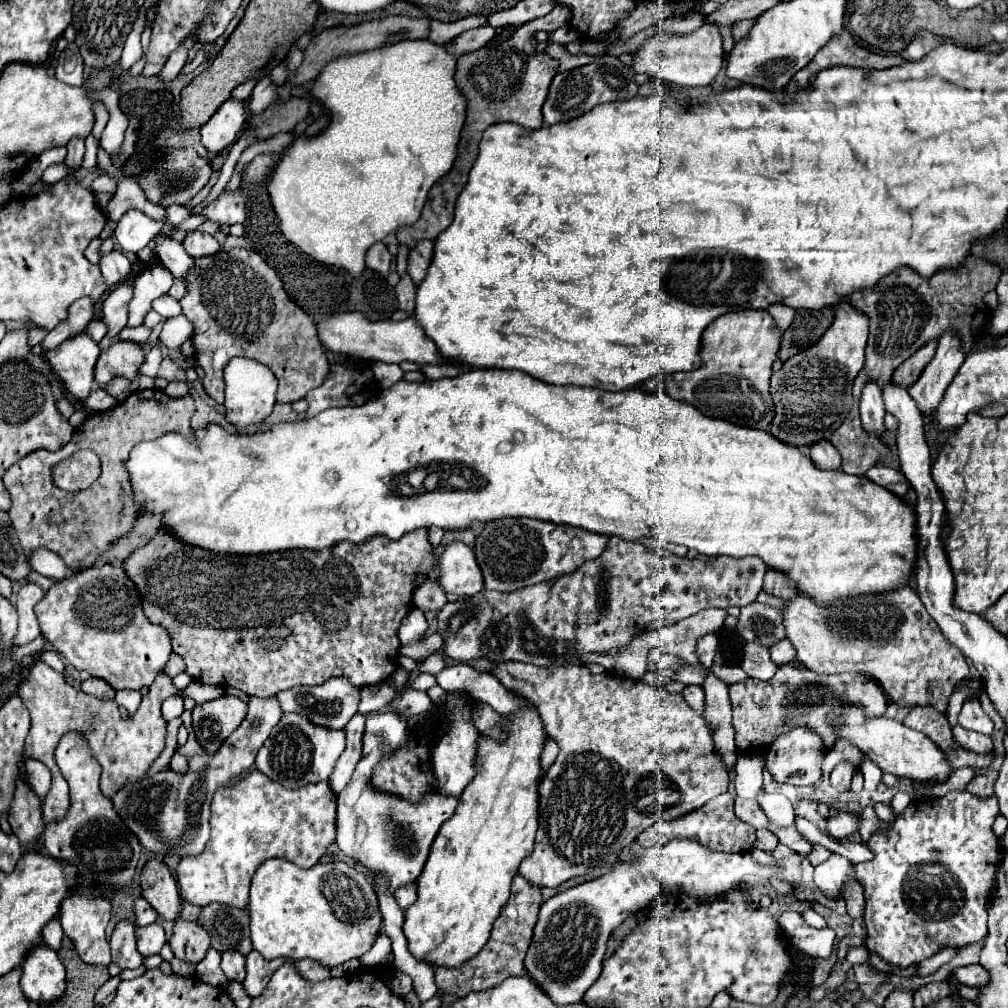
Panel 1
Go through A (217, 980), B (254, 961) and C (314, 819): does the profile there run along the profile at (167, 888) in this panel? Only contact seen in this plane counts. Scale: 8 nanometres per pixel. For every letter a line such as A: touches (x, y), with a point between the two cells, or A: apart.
A: apart
B: apart
C: touches (177, 884)

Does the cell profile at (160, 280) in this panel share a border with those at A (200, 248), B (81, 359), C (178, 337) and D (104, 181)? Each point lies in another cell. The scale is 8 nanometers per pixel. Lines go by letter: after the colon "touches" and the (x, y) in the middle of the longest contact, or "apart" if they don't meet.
A: apart
B: apart
C: apart
D: apart

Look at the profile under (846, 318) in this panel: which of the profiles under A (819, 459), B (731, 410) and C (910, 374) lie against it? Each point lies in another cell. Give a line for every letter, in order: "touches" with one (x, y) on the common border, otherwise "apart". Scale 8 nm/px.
A: touches (815, 441)
B: touches (772, 401)
C: apart

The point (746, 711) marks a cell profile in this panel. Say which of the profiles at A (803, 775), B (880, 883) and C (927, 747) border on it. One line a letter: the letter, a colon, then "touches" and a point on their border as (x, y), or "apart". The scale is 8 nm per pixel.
A: touches (811, 730)
B: apart
C: touches (861, 706)

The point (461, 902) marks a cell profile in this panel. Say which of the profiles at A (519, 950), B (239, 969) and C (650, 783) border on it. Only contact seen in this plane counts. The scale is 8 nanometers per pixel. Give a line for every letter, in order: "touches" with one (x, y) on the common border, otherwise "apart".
A: touches (490, 931)
B: apart
C: touches (538, 823)

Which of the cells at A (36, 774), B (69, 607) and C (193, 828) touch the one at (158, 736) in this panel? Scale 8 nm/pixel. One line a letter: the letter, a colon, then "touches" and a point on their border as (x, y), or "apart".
A: touches (47, 768)
B: touches (155, 677)
C: touches (125, 784)

